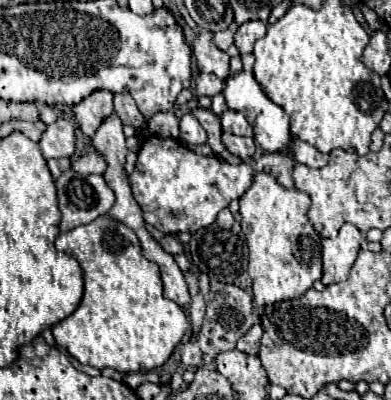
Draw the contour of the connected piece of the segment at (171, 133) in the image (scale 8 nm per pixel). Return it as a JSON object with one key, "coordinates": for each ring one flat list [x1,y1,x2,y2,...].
{"coordinates":[[167,111,167,113,155,113,155,115,151,115,151,119,147,121,147,129,149,129,149,133,153,133,153,135,177,139,177,135,179,135,179,119,177,119,177,115,171,113,171,111]]}

